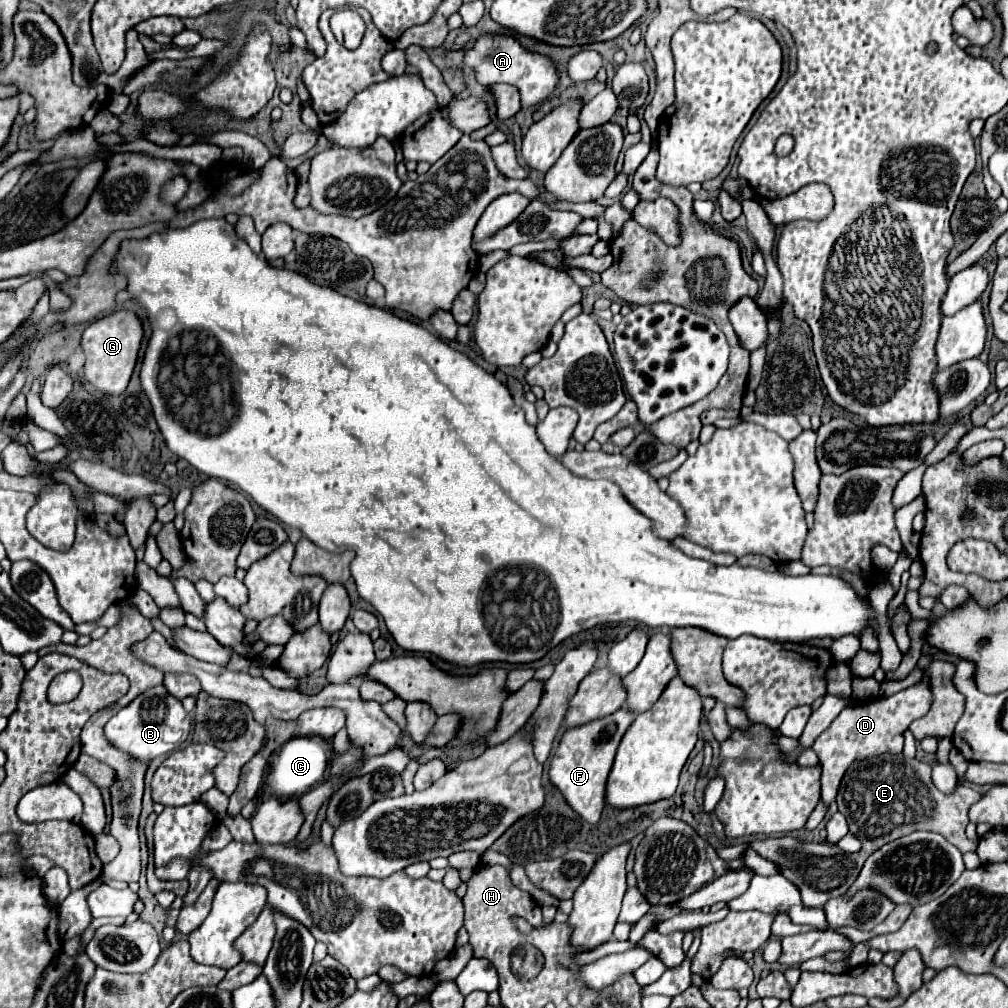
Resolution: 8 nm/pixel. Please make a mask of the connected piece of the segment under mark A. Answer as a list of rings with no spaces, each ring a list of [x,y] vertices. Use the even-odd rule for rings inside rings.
[[[482,33],[474,41],[474,45],[466,49],[462,61],[466,67],[470,67],[474,71],[478,83],[510,83],[510,85],[518,87],[520,99],[522,99],[522,109],[540,105],[544,99],[548,99],[552,95],[552,91],[560,83],[558,63],[554,59],[550,59],[548,55],[526,49],[512,35]]]

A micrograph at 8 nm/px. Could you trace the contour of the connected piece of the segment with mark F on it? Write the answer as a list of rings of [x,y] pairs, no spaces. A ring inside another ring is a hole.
[[[626,707],[618,709],[616,713],[602,717],[598,721],[568,729],[560,743],[558,749],[552,757],[550,763],[550,781],[554,783],[554,787],[564,795],[566,803],[582,817],[586,819],[590,825],[596,825],[600,819],[600,813],[604,809],[604,787],[606,787],[606,777],[612,769],[614,763],[614,755],[618,749],[618,743],[622,739],[622,735],[626,733],[626,729],[632,725],[634,721],[634,713],[628,711]]]

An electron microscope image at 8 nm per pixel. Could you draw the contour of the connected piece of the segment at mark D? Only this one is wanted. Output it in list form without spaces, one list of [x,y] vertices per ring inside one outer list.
[[[924,671],[922,681],[928,681],[928,684],[918,684],[892,695],[892,697],[878,697],[866,703],[850,705],[846,707],[834,721],[832,725],[822,731],[812,743],[812,749],[816,751],[820,763],[822,763],[822,801],[830,805],[836,799],[840,781],[846,773],[846,769],[854,761],[870,759],[876,755],[900,755],[904,747],[904,731],[908,725],[926,715],[930,709],[930,703],[933,701],[930,685],[930,675]]]

